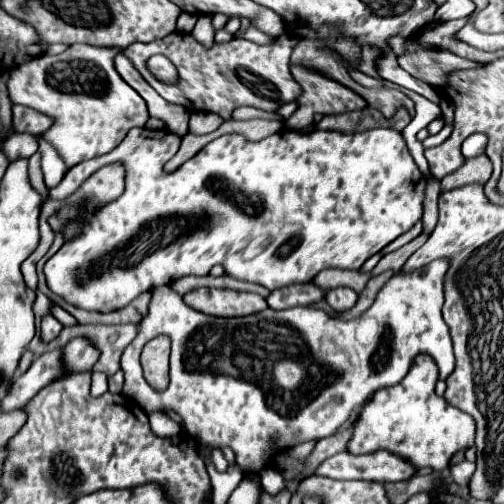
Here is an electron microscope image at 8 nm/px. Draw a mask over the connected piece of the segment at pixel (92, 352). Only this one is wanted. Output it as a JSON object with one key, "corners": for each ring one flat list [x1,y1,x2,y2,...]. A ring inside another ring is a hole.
{"corners":[[74,338,72,342,68,342,62,348,64,354,64,364,68,366,66,370,70,370,70,374,78,374,78,372,88,372,92,370,94,362,98,360,98,350,96,346,88,340,88,338]]}

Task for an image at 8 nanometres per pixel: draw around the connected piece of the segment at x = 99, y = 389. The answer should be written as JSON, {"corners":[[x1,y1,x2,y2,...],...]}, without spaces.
{"corners":[[92,372,92,394,100,396,108,390,108,378,100,372]]}

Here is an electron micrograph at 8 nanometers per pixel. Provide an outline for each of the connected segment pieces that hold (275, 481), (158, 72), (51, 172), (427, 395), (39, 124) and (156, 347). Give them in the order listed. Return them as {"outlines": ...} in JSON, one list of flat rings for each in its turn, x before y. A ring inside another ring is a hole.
{"outlines":[[[264,468,264,472,262,472,262,486,264,486,264,490,270,496,276,496,282,490,286,490,286,484,284,484,282,476,276,470,272,470,272,468]],[[150,58,148,60,148,68,152,70,152,74,158,78,158,80,162,80,162,82,168,82,168,84,172,84,172,82,176,82,176,68,172,66,172,62,168,60,168,58]],[[38,136,38,144,40,144,40,154,42,154,44,182,48,188,54,188,64,178,68,168,64,164,64,160,60,158,60,154,56,152,56,148,52,148,52,144,48,140,42,140,42,136]],[[418,356,408,376,398,386,382,388,372,396,370,404,364,406,354,426,354,436,348,442,348,452,368,454,386,448,412,462,416,468,448,468,452,456,460,448,474,446,476,424,470,414,458,410,456,406,434,394,436,382,438,370,434,360,430,360,428,356]],[[12,106,12,126,16,132,28,132,32,136,38,136,52,126,52,118,26,106]],[[158,336,144,346,140,361,147,382,156,390,163,391,169,384,168,356,171,342,166,336]]]}

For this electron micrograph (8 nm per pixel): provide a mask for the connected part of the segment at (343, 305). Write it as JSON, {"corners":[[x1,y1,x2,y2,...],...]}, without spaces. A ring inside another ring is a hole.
{"corners":[[332,288,326,292,326,302,336,310,336,312,346,312,350,310,358,300,358,294,352,288]]}

